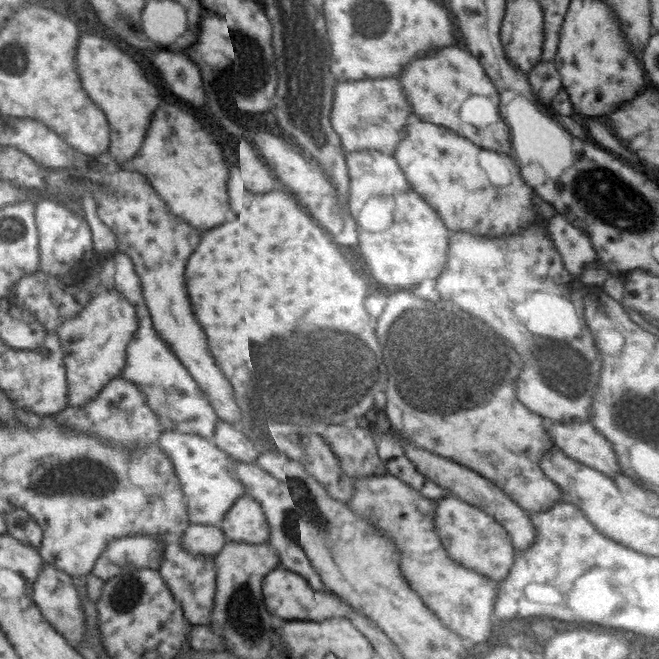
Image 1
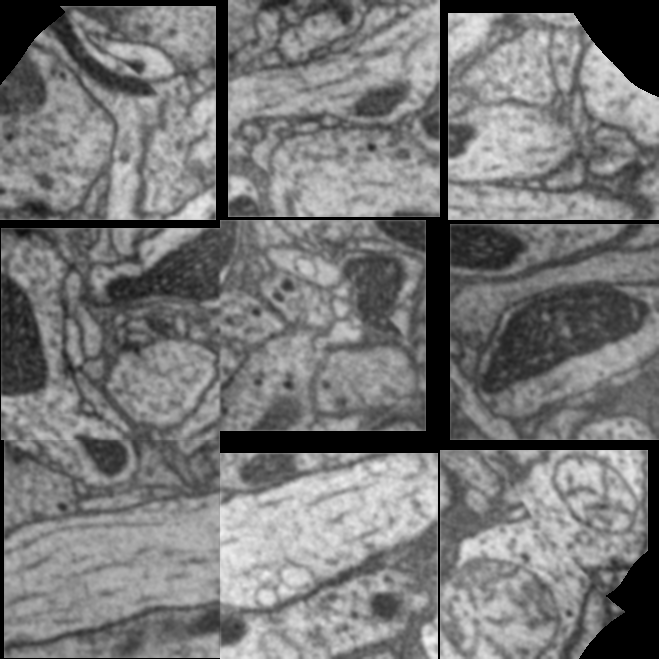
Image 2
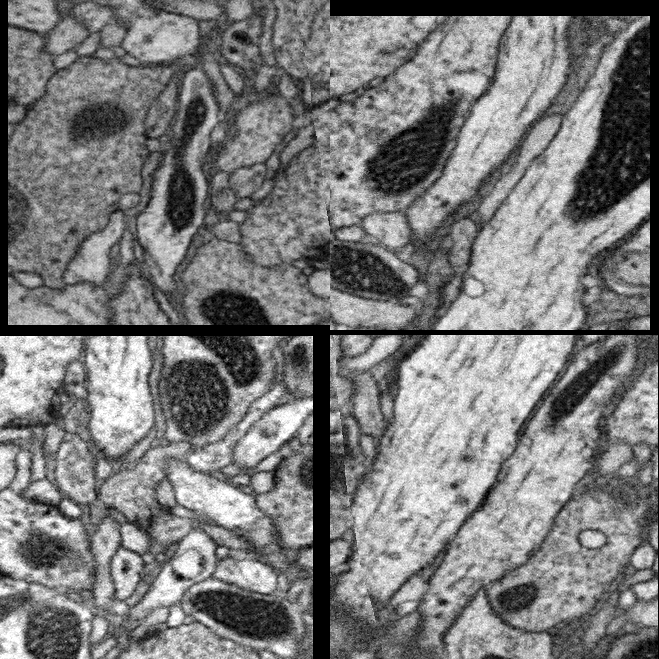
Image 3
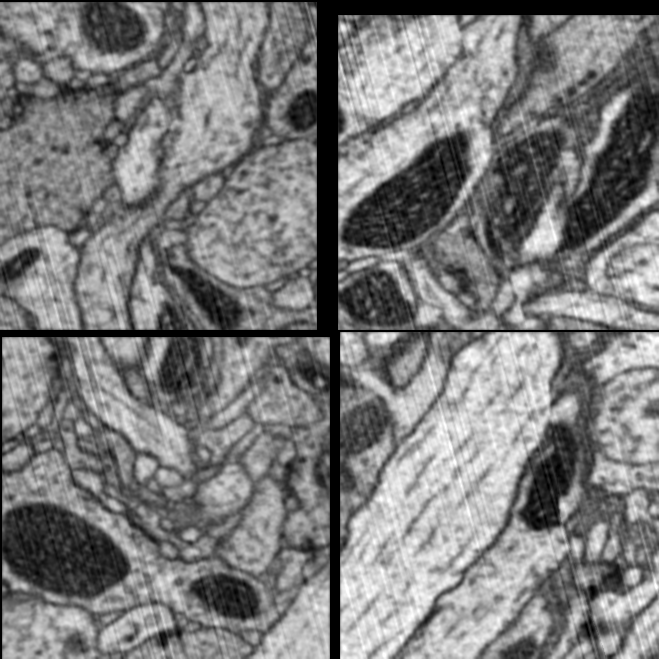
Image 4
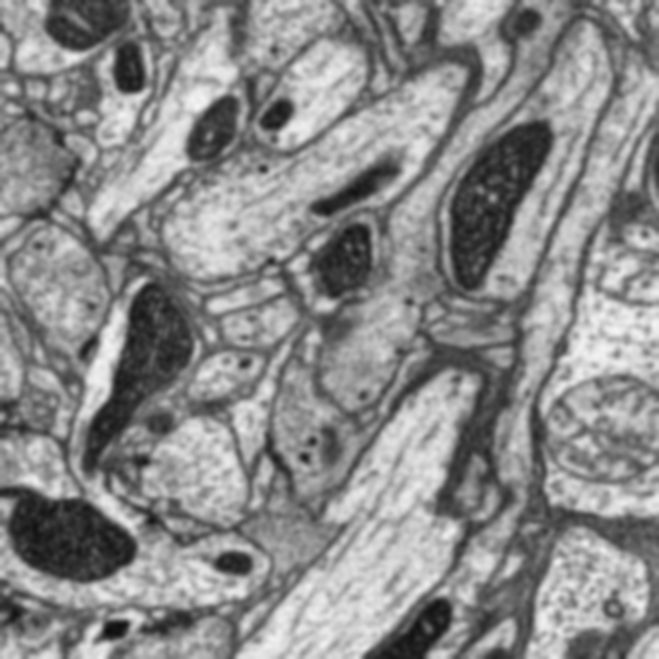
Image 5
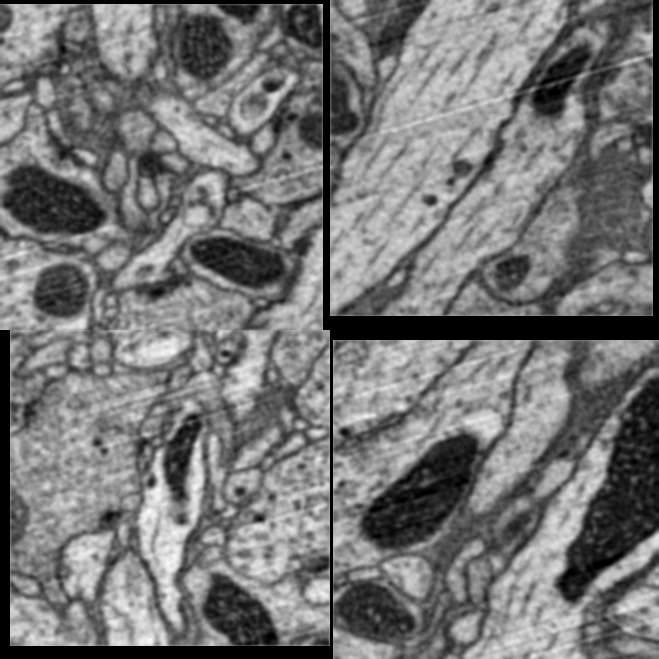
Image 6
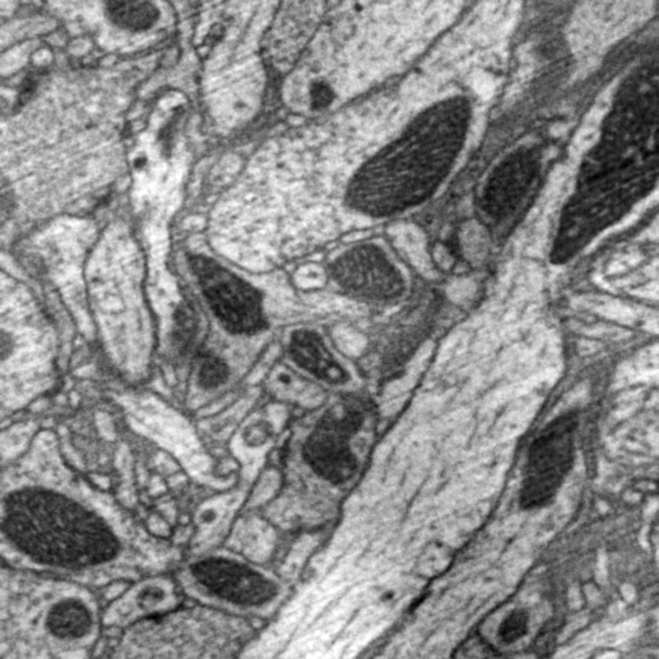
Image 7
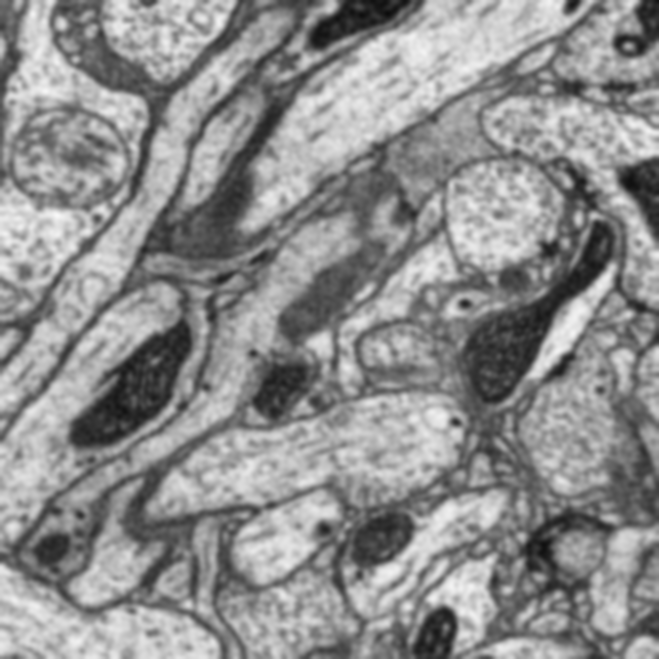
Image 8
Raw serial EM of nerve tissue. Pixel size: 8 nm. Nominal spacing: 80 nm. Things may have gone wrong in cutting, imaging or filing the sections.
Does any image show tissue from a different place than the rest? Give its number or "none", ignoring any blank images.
1

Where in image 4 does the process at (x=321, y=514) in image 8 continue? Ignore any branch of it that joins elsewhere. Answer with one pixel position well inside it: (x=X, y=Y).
(x=387, y=62)

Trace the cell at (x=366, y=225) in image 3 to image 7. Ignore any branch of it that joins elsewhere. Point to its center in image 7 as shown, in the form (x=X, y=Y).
(x=410, y=241)

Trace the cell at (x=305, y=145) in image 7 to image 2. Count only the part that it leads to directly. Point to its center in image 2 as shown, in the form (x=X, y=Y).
(x=367, y=186)

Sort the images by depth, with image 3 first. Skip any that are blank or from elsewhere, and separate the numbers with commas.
3, 6, 7, 4, 2, 5, 8

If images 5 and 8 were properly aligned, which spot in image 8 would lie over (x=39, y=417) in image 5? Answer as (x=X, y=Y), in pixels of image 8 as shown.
(x=628, y=316)

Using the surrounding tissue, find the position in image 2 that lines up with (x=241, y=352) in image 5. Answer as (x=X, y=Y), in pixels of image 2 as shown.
(x=255, y=303)

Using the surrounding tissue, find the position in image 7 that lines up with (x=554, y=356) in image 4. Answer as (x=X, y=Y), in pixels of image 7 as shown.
(x=547, y=367)

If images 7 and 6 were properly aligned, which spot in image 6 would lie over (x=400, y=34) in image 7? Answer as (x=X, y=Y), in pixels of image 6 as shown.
(x=403, y=373)

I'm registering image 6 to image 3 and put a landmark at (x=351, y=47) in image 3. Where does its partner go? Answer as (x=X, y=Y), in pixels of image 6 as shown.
(x=367, y=386)

